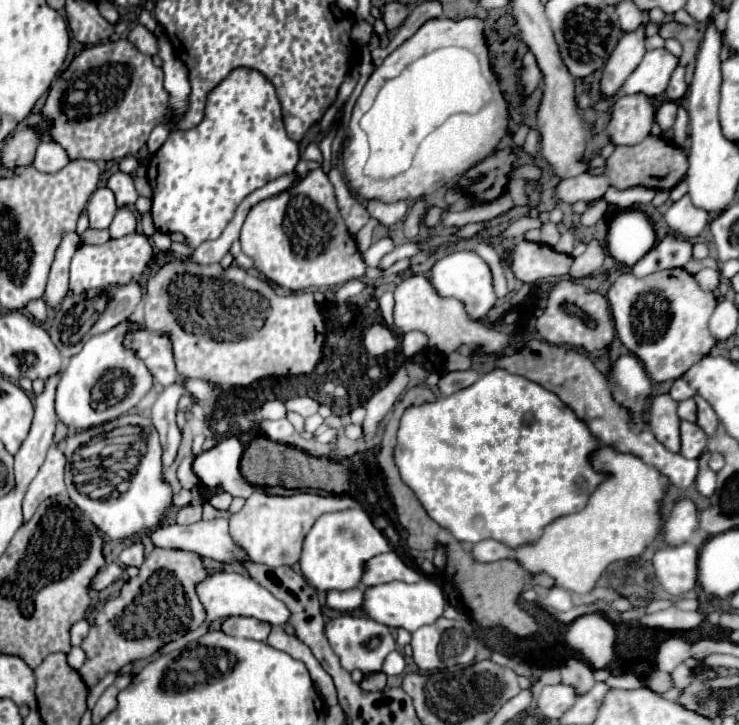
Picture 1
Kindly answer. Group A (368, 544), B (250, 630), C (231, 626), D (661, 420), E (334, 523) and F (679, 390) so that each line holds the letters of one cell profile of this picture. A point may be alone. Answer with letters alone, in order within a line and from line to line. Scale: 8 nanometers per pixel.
A E
B C
D
F

